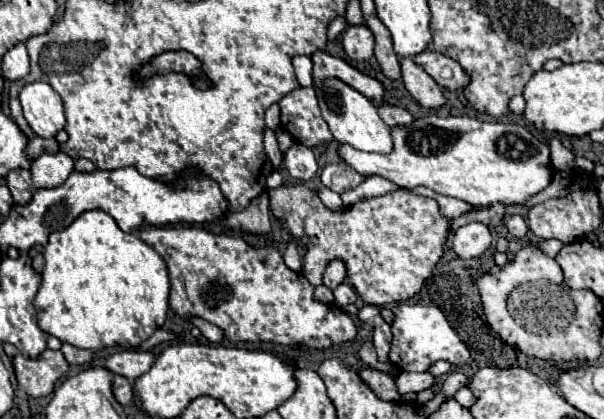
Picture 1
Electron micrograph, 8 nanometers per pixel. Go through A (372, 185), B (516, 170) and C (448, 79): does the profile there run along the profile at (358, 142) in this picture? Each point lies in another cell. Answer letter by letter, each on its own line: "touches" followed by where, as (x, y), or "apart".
A: apart
B: touches (372, 151)
C: apart

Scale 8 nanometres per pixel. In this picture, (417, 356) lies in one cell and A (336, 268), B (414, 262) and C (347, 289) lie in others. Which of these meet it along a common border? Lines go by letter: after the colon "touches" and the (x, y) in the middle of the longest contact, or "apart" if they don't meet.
A: apart
B: touches (400, 301)
C: apart

